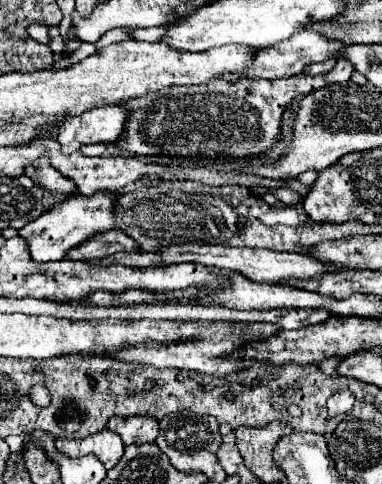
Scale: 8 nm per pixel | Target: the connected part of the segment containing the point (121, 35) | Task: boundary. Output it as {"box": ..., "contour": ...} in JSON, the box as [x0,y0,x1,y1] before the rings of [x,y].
{"box":[95,28,135,50],"contour":[[[115,28],[113,30],[110,30],[106,32],[97,43],[95,43],[95,46],[98,50],[103,49],[106,46],[109,46],[113,43],[118,43],[121,41],[126,41],[129,39],[132,39],[131,34],[135,31],[135,29],[131,28]]]}

